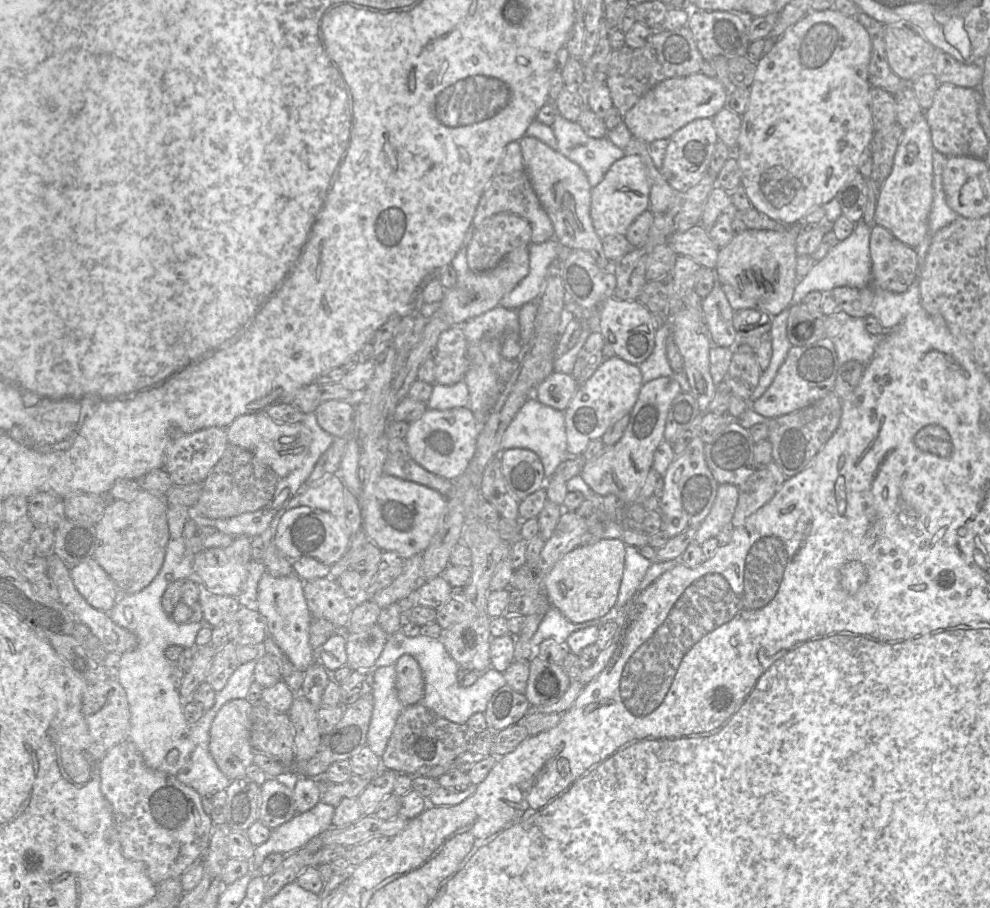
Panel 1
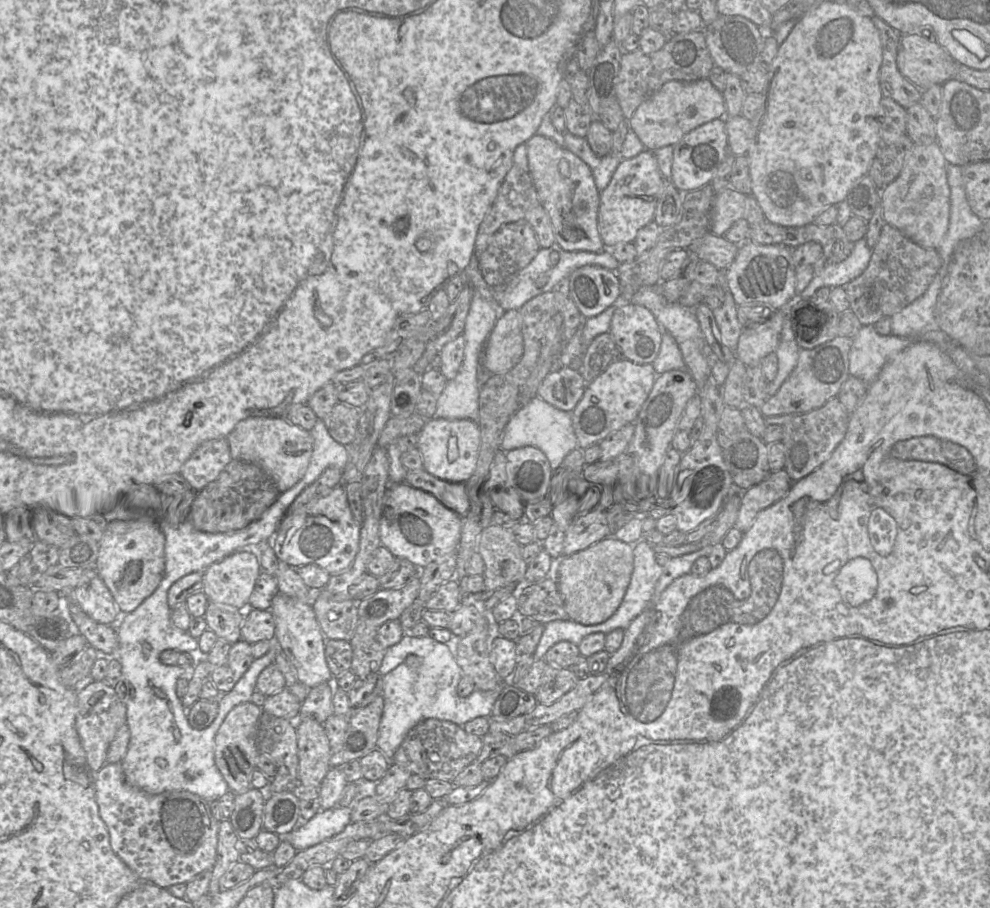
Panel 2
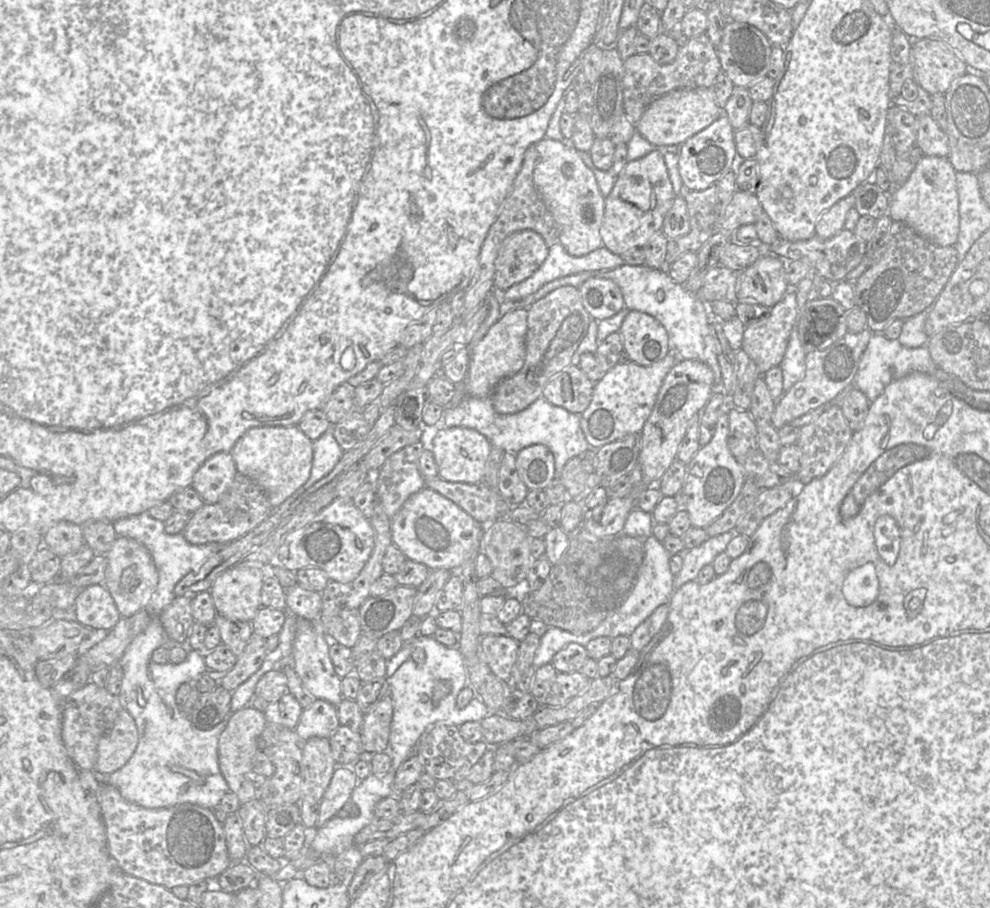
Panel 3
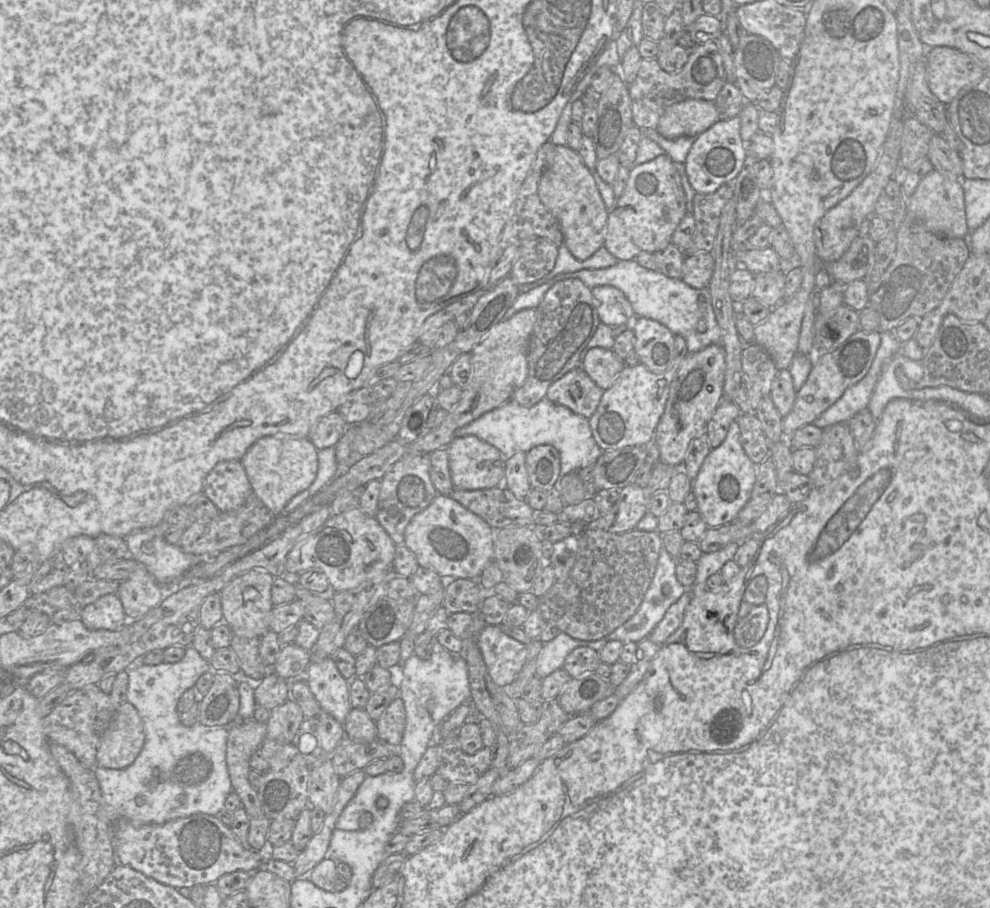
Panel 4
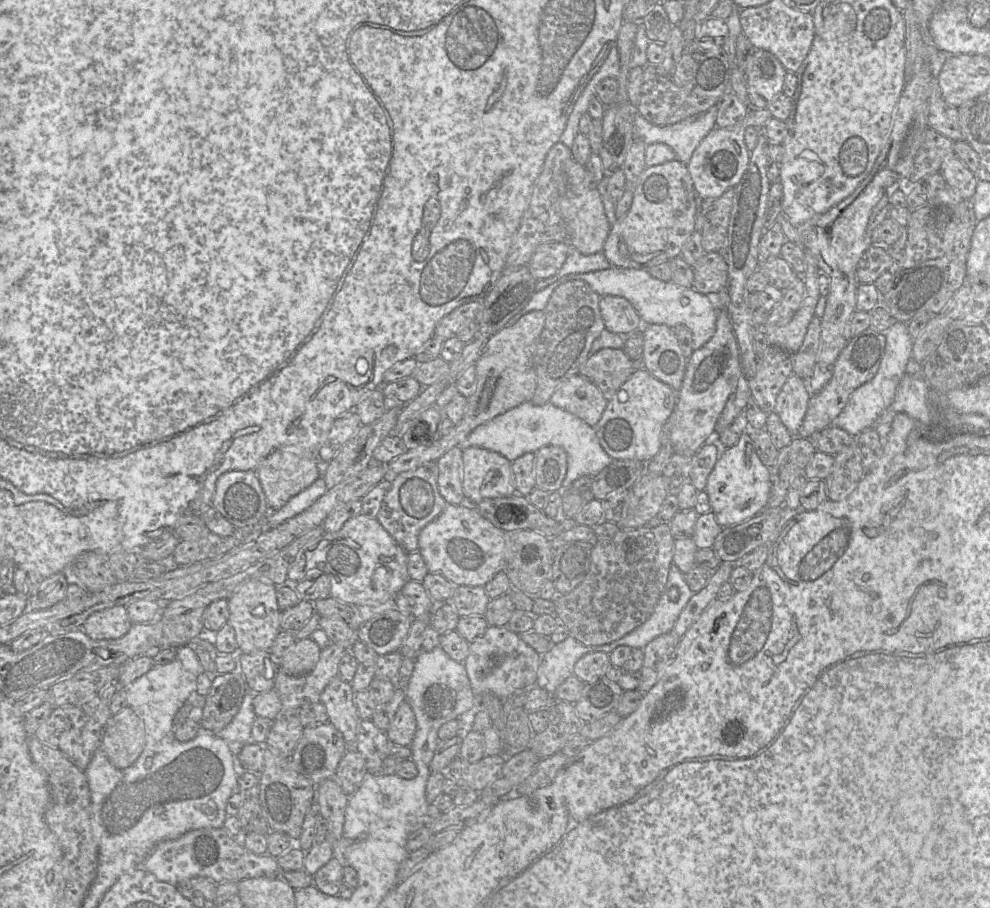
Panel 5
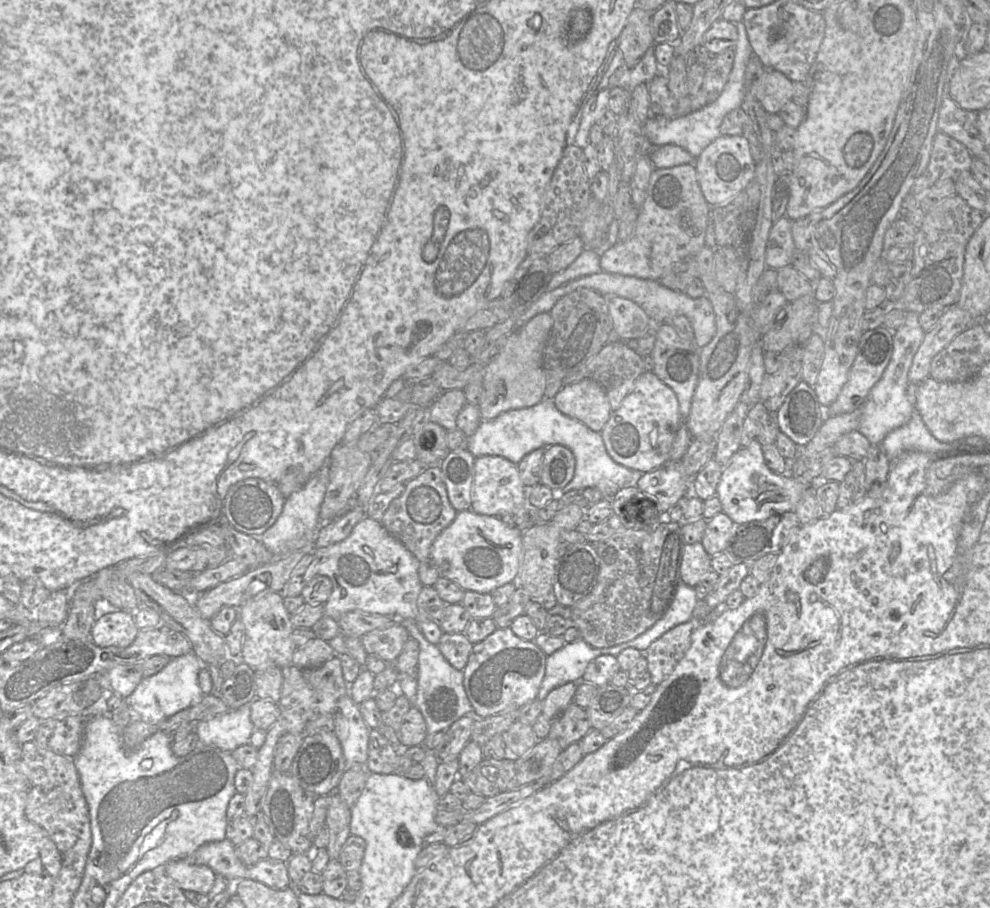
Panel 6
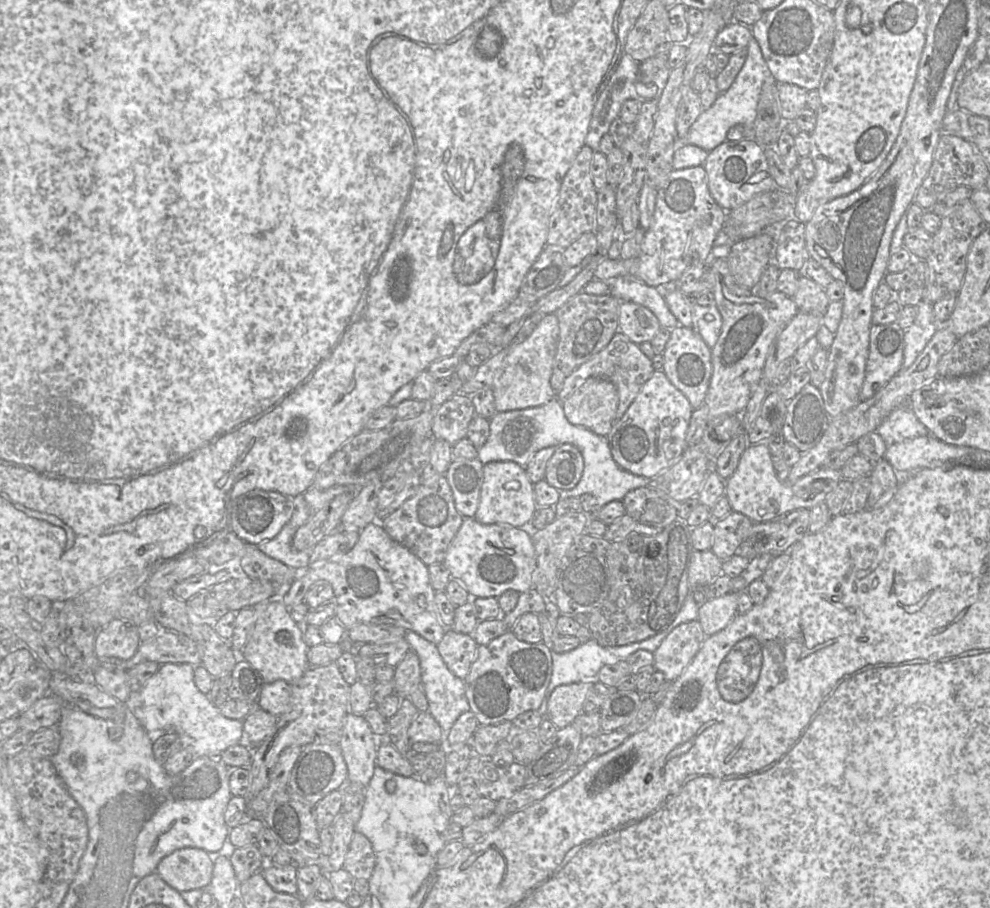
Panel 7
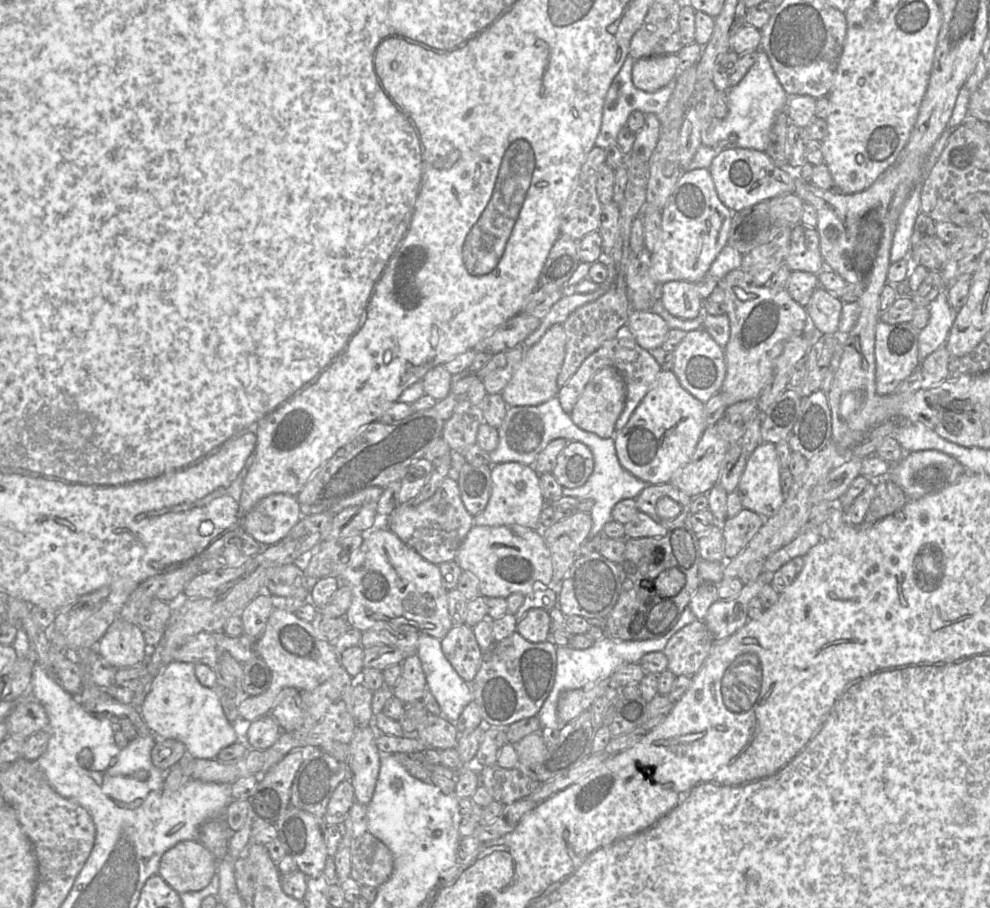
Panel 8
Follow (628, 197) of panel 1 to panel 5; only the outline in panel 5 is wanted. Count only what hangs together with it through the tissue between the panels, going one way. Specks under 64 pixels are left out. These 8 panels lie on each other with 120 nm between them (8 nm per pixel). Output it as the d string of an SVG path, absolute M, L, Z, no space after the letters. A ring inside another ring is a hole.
M679 160L647 167L640 175L633 191L633 201L628 213L611 224L603 252L611 266L647 269L650 266L680 256L681 249L695 229L697 193L687 165Z

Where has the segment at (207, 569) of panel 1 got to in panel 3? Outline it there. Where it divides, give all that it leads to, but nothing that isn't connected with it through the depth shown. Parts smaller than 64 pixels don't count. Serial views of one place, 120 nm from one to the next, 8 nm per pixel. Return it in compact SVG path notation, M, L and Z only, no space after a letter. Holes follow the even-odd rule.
M239 562L222 572L209 589L217 614L251 622L262 607L261 589L268 574L259 562Z

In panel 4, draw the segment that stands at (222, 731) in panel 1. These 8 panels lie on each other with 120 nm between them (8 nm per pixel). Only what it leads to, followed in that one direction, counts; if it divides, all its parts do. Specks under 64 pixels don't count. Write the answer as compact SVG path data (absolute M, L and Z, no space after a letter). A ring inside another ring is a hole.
M238 716L231 723L233 727L229 731L226 749L226 763L230 776L232 789L237 793L241 800L241 805L246 810L250 818L264 817L264 812L258 797L257 790L248 781L248 773L251 770L249 760L251 755L260 747L266 737L267 725L254 718L242 720Z

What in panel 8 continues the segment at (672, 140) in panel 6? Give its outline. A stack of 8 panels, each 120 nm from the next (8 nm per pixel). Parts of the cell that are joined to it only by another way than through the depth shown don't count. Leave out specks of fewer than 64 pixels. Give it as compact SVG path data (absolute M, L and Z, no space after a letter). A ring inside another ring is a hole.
M760 47L755 63L737 85L730 87L727 96L728 114L724 119L718 119L714 116L706 128L702 126L702 146L723 147L730 143L728 142L730 134L735 133L738 135L738 141L735 143L737 148L765 152L776 116L782 110L785 111L789 95L776 77L767 54Z

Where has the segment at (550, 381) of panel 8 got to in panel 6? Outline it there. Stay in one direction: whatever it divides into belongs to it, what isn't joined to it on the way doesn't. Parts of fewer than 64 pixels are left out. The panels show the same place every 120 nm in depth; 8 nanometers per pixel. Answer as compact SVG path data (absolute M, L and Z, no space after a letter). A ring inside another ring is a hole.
M544 312L534 316L521 329L508 334L500 353L484 367L483 400L478 407L482 421L492 420L508 410L534 406L544 399L546 379L543 370L543 352L552 325L551 314Z

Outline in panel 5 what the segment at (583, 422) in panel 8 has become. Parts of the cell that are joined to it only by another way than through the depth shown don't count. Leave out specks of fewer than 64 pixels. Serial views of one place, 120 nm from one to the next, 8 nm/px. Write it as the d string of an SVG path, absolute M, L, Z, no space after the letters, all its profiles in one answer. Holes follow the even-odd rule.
M576 374L557 387L550 402L593 427L600 420L608 400L593 382Z

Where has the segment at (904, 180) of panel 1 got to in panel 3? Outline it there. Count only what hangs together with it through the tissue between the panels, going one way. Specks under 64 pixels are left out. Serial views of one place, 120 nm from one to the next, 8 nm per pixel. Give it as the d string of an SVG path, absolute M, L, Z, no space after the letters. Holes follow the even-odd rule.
M923 155L907 181L898 185L889 196L888 215L893 221L906 223L938 246L953 246L957 242L960 216L956 170L948 158Z

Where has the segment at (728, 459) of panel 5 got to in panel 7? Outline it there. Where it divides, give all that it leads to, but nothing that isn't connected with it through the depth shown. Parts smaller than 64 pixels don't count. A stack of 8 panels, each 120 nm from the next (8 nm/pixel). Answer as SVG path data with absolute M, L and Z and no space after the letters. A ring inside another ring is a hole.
M766 443L749 444L742 453L735 472L726 480L725 496L734 512L754 522L768 522L788 512L811 509L825 502L827 494L843 479L840 470L820 468L795 483L780 481L775 473L772 455Z

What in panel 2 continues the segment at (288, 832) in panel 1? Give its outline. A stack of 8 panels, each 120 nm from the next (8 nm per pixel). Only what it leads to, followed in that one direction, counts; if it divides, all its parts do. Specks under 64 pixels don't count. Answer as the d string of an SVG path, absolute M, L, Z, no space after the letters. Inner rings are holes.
M336 806L320 810L308 821L301 821L297 828L280 836L296 851L308 849L342 832L351 823L351 808Z

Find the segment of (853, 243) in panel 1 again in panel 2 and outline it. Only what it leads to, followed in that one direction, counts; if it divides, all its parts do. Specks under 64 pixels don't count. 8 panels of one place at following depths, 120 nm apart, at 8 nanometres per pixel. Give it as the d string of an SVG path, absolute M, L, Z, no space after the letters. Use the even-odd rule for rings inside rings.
M866 237L855 241L851 254L844 261L826 263L823 270L813 276L808 286L797 298L811 298L822 287L842 287L848 284L865 271L870 262L872 251L867 244Z

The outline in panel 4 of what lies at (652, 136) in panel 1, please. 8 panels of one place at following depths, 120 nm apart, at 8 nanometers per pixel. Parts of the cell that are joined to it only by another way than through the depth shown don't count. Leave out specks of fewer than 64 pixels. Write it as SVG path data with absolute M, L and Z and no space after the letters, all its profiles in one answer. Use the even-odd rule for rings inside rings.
M687 99L668 106L660 117L656 130L668 139L696 137L717 120L714 102Z

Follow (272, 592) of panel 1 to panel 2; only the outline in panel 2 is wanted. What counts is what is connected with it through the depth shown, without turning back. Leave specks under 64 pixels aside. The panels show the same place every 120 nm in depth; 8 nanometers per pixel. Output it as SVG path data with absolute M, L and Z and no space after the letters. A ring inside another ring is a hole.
M278 592L270 607L275 621L275 639L289 661L297 670L299 679L308 689L320 684L333 682L333 675L325 657L326 638L317 621L311 603Z

